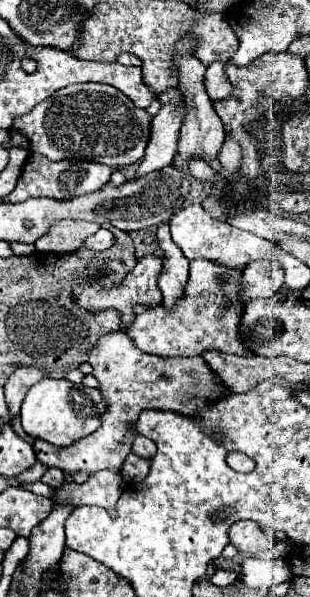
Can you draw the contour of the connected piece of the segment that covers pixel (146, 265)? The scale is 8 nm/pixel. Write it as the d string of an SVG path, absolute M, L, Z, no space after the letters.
M145 256L125 276L125 280L123 280L121 286L105 288L105 286L99 286L97 282L89 282L85 286L77 286L77 292L75 292L77 294L77 304L81 304L81 308L93 310L93 312L95 310L105 310L105 308L115 308L123 316L123 328L129 328L129 322L133 322L133 304L145 304L145 306L157 306L157 304L161 304L163 296L161 296L161 290L157 286L157 278L159 278L159 272L161 272L161 264L163 264L161 258Z

